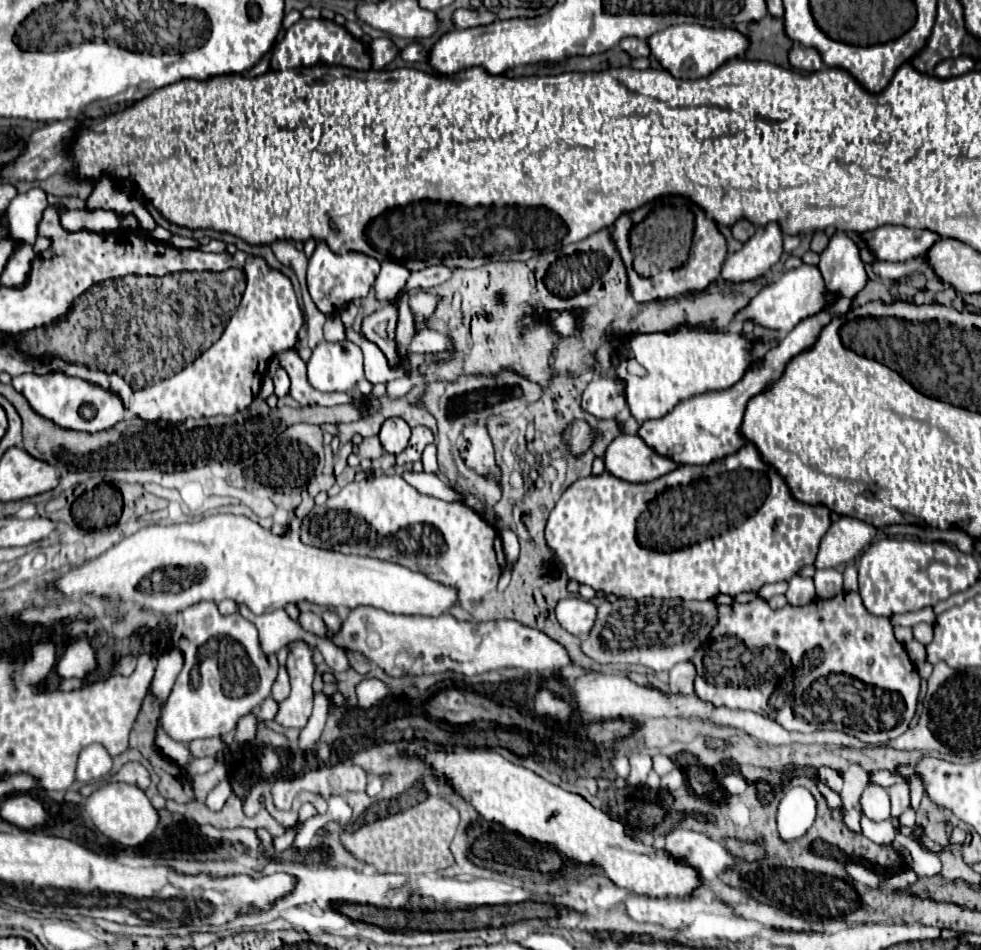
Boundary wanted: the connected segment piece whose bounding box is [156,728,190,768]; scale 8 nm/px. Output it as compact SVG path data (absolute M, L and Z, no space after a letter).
M156 728L156 746L162 750L162 754L166 758L170 758L172 762L176 762L180 768L188 766L188 762L190 762L188 746L182 744L182 742L174 742L172 738L168 738L162 728Z

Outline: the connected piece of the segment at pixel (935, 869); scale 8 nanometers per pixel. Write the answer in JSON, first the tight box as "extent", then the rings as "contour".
{"extent":[902,838,940,876],"contour":[[[904,838],[902,844],[910,850],[912,870],[918,876],[938,876],[940,874],[940,860],[938,860],[936,854],[930,854],[930,852],[922,850],[914,840],[908,840],[908,838]]]}

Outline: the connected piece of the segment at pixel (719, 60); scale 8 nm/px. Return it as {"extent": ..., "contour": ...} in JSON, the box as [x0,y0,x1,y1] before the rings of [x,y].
{"extent":[646,24,748,80],"contour":[[[676,24],[668,26],[662,32],[652,34],[646,44],[652,50],[652,56],[676,78],[694,80],[712,74],[716,68],[720,68],[724,62],[744,56],[748,48],[746,36],[742,36],[738,30],[732,28],[704,28],[700,24]]]}

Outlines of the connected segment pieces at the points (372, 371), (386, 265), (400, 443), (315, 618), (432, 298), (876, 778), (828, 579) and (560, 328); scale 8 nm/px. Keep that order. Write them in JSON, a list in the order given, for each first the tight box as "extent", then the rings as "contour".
[{"extent":[360,340,396,384],"contour":[[[364,340],[364,342],[360,342],[360,348],[362,348],[362,352],[364,352],[364,372],[366,372],[366,378],[368,378],[372,384],[390,382],[390,380],[396,376],[396,374],[390,370],[384,352],[382,352],[376,344]]]},{"extent":[372,262,410,304],"contour":[[[382,262],[380,274],[376,276],[376,282],[372,286],[376,300],[382,304],[396,304],[402,288],[406,286],[408,276],[410,272],[404,266],[396,262]]]},{"extent":[380,418,410,454],"contour":[[[388,418],[380,430],[380,444],[390,454],[400,454],[408,446],[410,426],[402,418]]]},{"extent":[298,612,330,636],"contour":[[[300,612],[298,616],[298,624],[306,630],[306,632],[312,632],[316,636],[328,636],[330,630],[326,628],[326,624],[322,622],[322,618],[318,614],[312,614],[312,612]]]},{"extent":[408,290,442,322],"contour":[[[416,290],[414,294],[410,294],[408,306],[414,316],[414,322],[422,322],[422,320],[430,318],[440,302],[442,302],[442,296],[428,292],[428,290]]]},{"extent":[868,770,900,786],"contour":[[[880,770],[880,772],[868,772],[868,780],[870,784],[878,784],[878,786],[890,786],[900,782],[900,776],[894,776],[894,772],[890,770]]]},{"extent":[814,568,844,598],"contour":[[[836,568],[816,570],[814,582],[816,582],[818,598],[832,598],[844,590],[842,588],[842,572],[838,572]]]},{"extent":[550,312,576,336],"contour":[[[564,312],[564,314],[550,314],[550,322],[554,330],[562,336],[570,336],[576,332],[576,322],[574,322],[574,312]]]}]

